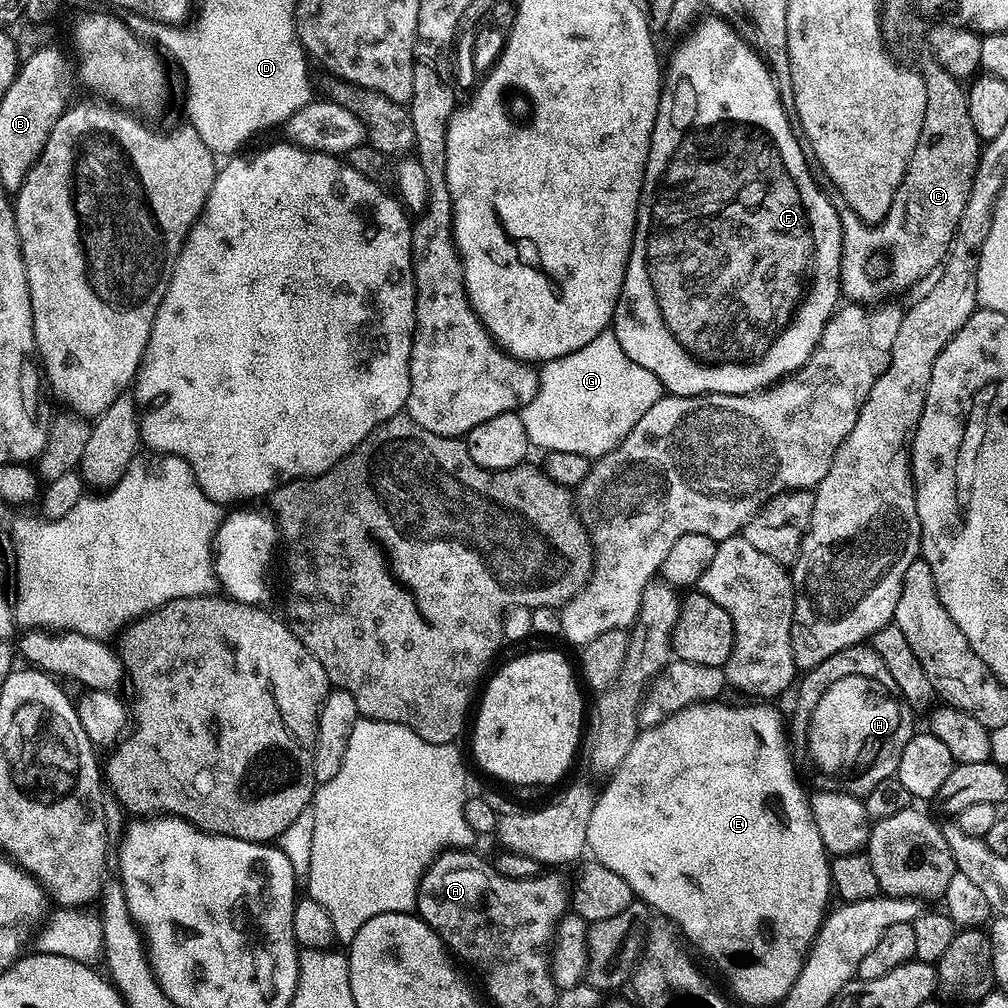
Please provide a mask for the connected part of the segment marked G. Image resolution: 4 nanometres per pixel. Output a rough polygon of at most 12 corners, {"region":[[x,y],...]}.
{"region":[[611,330],[539,369],[529,445],[599,458],[662,395]]}

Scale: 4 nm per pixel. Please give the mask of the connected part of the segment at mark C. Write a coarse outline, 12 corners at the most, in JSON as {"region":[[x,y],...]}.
{"region":[[923,69],[926,118],[888,217],[844,230],[872,300],[943,265],[980,161],[965,85]]}

